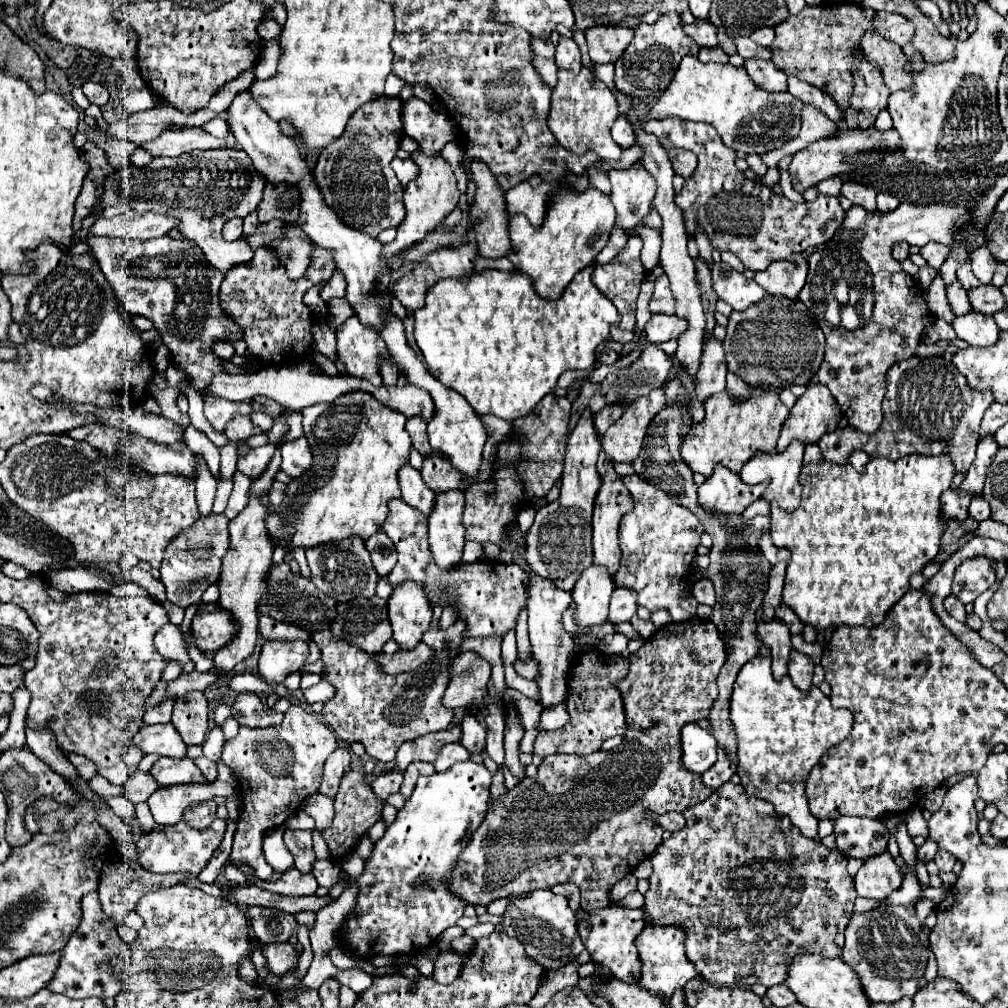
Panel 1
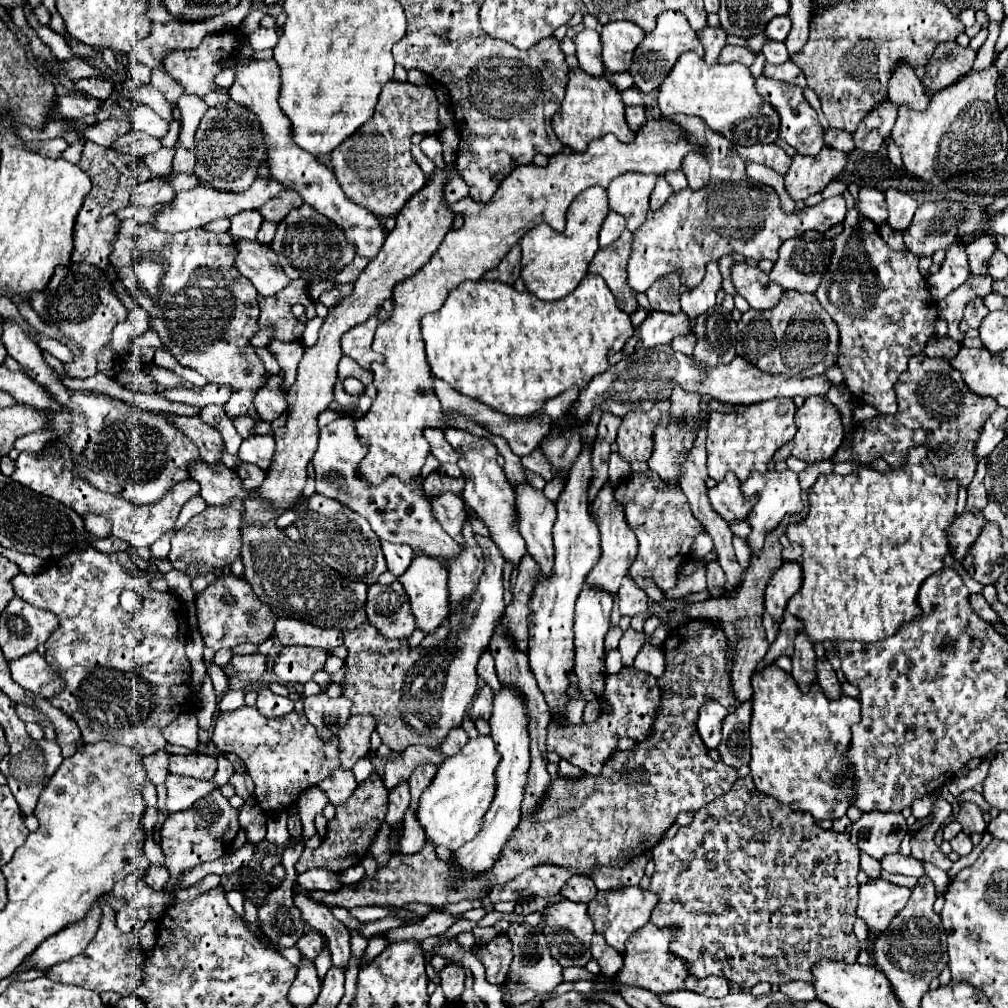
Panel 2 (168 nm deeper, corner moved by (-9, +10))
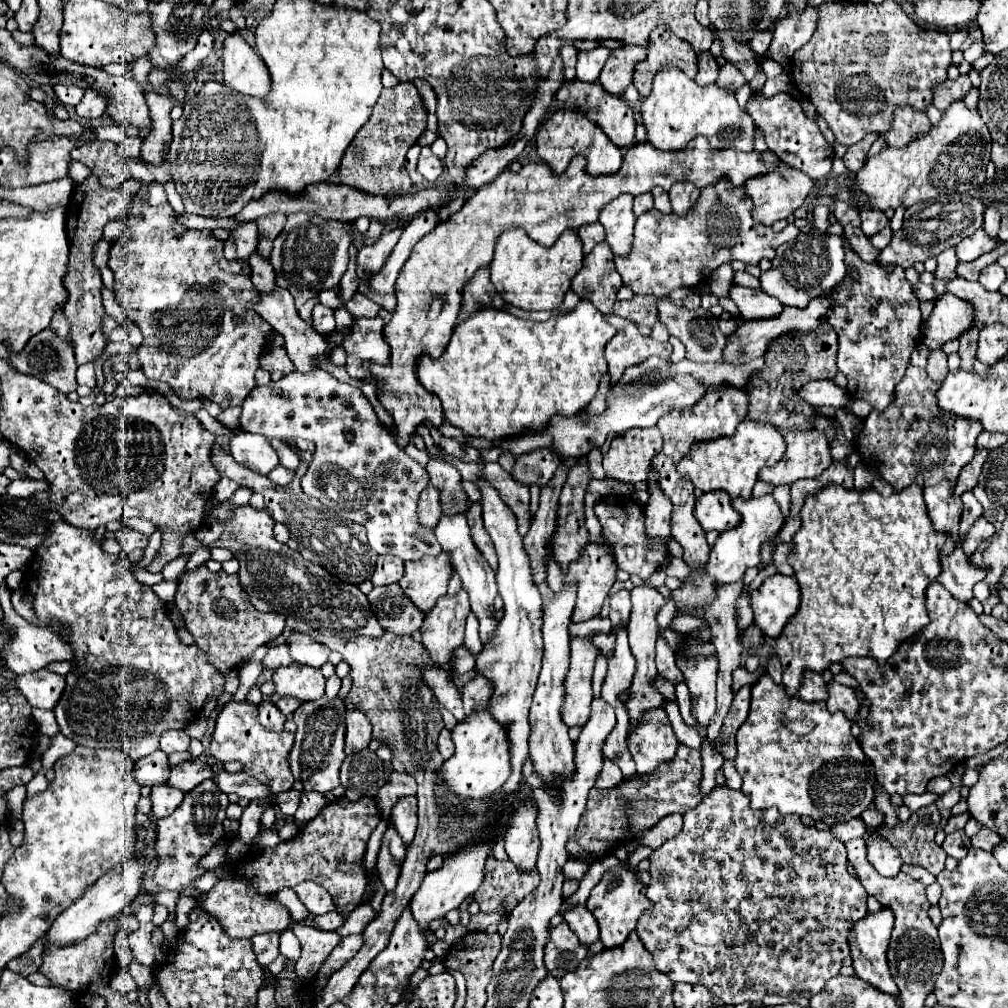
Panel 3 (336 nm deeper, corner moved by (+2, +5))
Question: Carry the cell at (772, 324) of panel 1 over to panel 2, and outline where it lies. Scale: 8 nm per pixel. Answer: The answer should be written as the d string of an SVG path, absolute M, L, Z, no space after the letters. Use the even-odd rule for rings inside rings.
M786 290L784 298L772 310L748 310L738 322L736 354L746 358L770 374L796 374L816 376L824 374L836 364L838 356L838 326L820 306L814 294ZM776 346L776 348L774 348Z

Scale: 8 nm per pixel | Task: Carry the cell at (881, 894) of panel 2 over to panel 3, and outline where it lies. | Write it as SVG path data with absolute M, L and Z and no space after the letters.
M883 907L879 913L869 913L867 917L863 917L851 931L849 935L849 945L851 945L851 957L853 957L853 969L855 975L863 981L867 981L869 985L873 985L875 989L897 997L897 985L893 983L891 971L889 971L889 963L887 963L887 945L891 939L891 929L893 929L893 913Z

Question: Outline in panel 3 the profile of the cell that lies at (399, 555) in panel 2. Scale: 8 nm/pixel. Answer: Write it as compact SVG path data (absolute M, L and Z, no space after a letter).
M381 555L377 559L371 583L373 583L373 587L381 587L381 585L397 583L401 577L403 577L403 561L395 559L391 555Z

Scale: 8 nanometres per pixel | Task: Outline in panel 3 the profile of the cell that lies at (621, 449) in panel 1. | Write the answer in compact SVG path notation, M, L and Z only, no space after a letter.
M657 427L629 429L623 437L613 439L607 455L603 457L603 469L607 477L621 483L639 483L649 477L651 459L661 451L663 439Z

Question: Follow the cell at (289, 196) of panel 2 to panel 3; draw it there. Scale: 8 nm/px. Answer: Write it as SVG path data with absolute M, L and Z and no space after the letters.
M267 215L257 219L257 227L259 227L259 253L261 257L269 259L269 251L273 247L273 239L277 239L277 235L281 233L281 227L285 225L285 215Z

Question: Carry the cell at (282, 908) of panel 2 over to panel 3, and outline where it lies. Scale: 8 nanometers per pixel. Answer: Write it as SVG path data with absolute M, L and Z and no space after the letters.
M263 933L251 939L253 953L257 955L257 963L267 967L279 955L279 933Z

